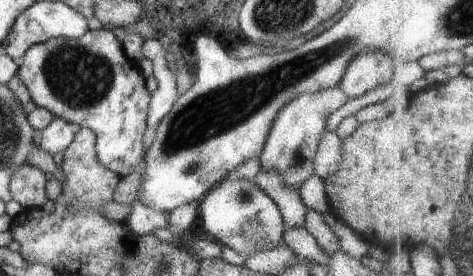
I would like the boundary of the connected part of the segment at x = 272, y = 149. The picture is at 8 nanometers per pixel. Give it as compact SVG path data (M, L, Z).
M333 85L327 89L317 89L315 93L299 93L287 103L283 103L275 113L275 119L271 121L263 149L258 155L260 169L279 171L283 183L295 187L299 194L301 183L311 177L313 157L319 139L327 130L325 123L327 117L347 100L348 97L344 97L343 91L337 85Z

